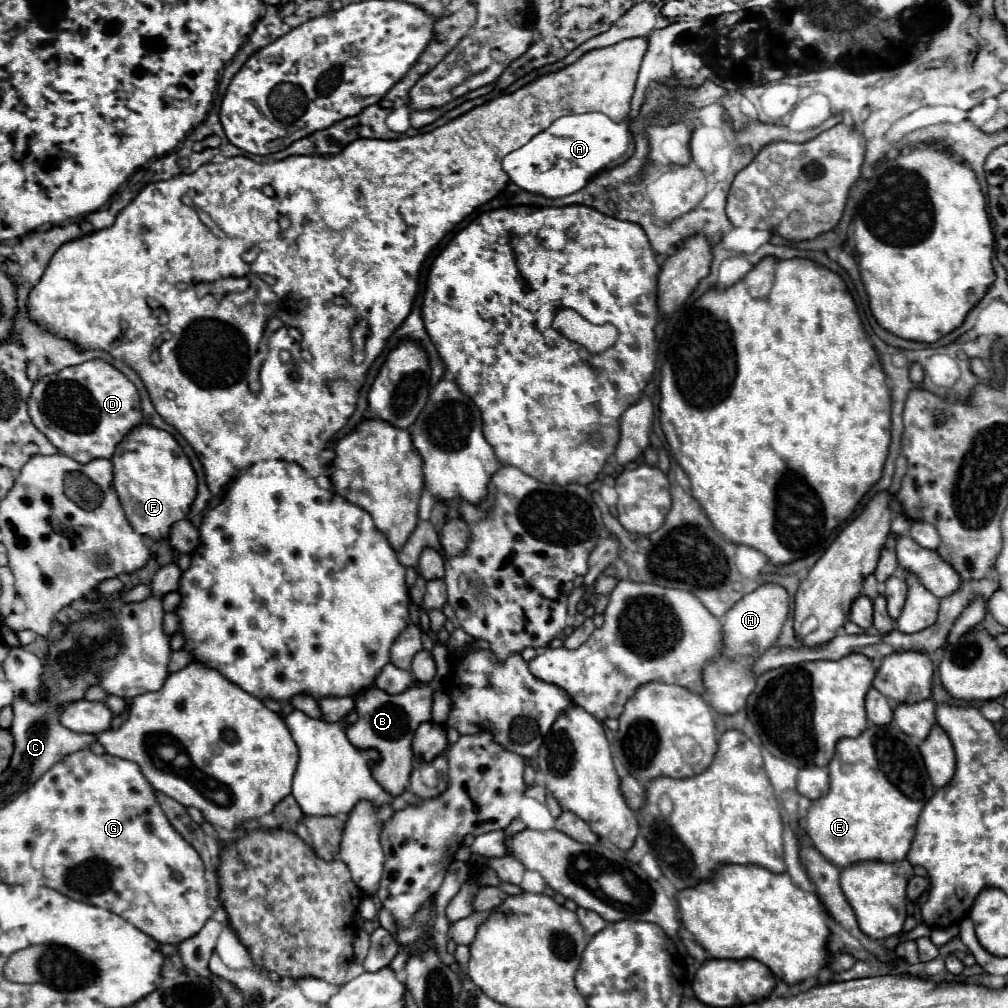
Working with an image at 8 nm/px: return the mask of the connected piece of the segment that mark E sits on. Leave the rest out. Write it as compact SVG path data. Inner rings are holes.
M871 724L857 738L841 738L837 742L835 756L827 768L829 768L831 788L827 796L811 802L805 820L807 836L811 838L813 846L823 854L823 858L827 858L831 864L839 868L855 866L859 862L869 862L869 860L881 860L881 862L905 860L911 840L915 836L917 818L923 806L927 804L927 800L935 794L923 758L919 754L919 746L913 742L913 738L903 734L895 724L889 724L885 728Z

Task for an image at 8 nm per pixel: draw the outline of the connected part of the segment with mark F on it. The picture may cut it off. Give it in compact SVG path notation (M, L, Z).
M149 424L133 428L117 446L113 458L113 486L131 528L153 540L165 540L171 526L189 514L197 494L197 478L175 438Z

